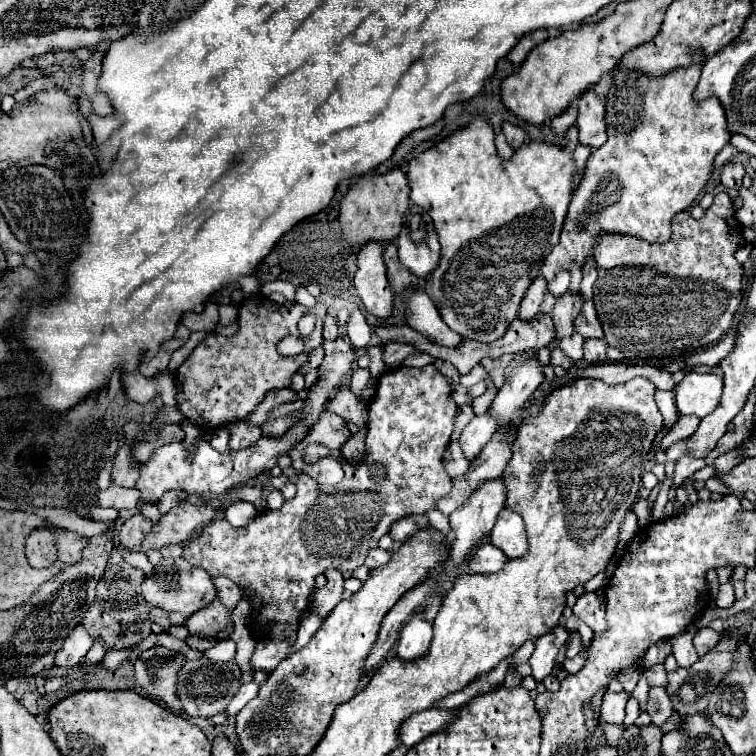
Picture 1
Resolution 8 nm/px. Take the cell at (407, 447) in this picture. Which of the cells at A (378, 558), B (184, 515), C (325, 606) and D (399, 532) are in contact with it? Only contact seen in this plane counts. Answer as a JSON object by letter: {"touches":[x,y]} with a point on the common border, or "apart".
{"A":{"touches":[367,553]},"B":{"touches":[200,530]},"C":{"touches":[334,569]},"D":{"touches":[402,518]}}

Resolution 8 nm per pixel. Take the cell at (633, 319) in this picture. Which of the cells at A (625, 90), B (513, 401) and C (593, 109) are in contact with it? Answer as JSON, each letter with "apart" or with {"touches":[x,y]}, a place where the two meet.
{"A":{"touches":[640,237]},"B":"apart","C":"apart"}

